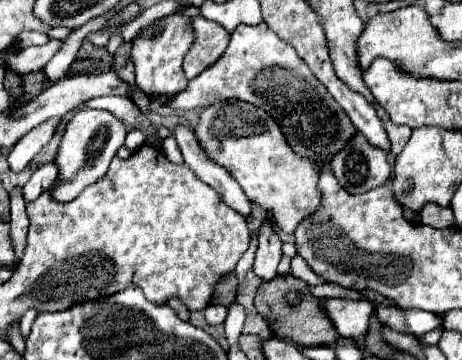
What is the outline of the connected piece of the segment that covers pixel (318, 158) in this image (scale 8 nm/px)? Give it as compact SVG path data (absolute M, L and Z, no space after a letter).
M265 22L257 26L241 24L233 34L225 54L203 74L189 82L189 86L167 102L169 108L205 108L221 98L235 98L263 108L283 130L289 146L311 162L317 162L321 170L329 168L333 154L349 144L349 138L357 132L349 116L333 96L317 82L305 62L295 50L277 38Z

